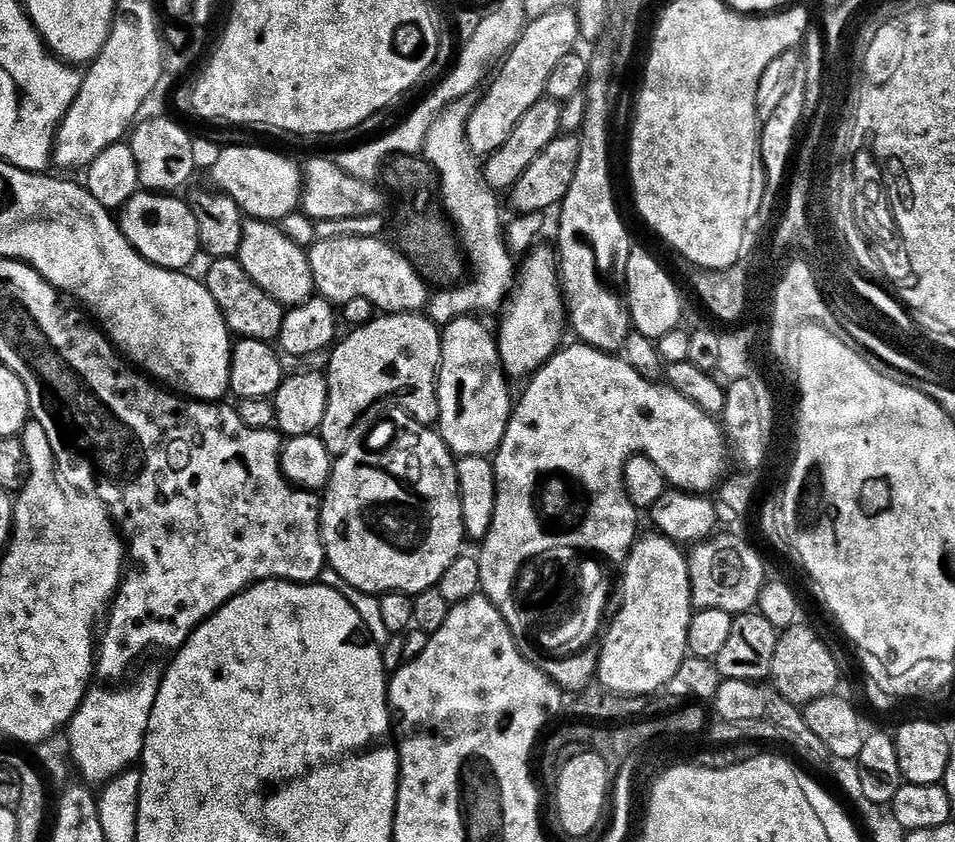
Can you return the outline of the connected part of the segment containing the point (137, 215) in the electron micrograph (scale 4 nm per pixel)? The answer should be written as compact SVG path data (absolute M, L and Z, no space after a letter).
M159 192L136 193L130 202L126 202L118 212L120 230L130 246L142 254L154 266L169 270L188 270L195 256L201 255L200 224L196 221L196 212L188 209L176 194Z

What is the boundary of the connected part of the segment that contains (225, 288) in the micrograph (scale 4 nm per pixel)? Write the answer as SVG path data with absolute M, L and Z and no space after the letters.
M222 258L209 263L206 283L214 302L220 307L229 333L233 337L246 340L279 341L280 331L284 325L285 307L279 304L266 290L262 290L248 277L239 259Z

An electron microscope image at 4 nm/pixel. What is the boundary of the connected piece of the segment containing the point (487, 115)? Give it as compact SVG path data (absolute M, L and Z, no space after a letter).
M571 9L537 17L525 27L519 42L499 65L496 81L487 85L488 93L481 98L472 116L467 117L467 142L475 157L488 158L499 150L526 112L539 100L545 99L554 66L570 55L579 39L577 13Z

